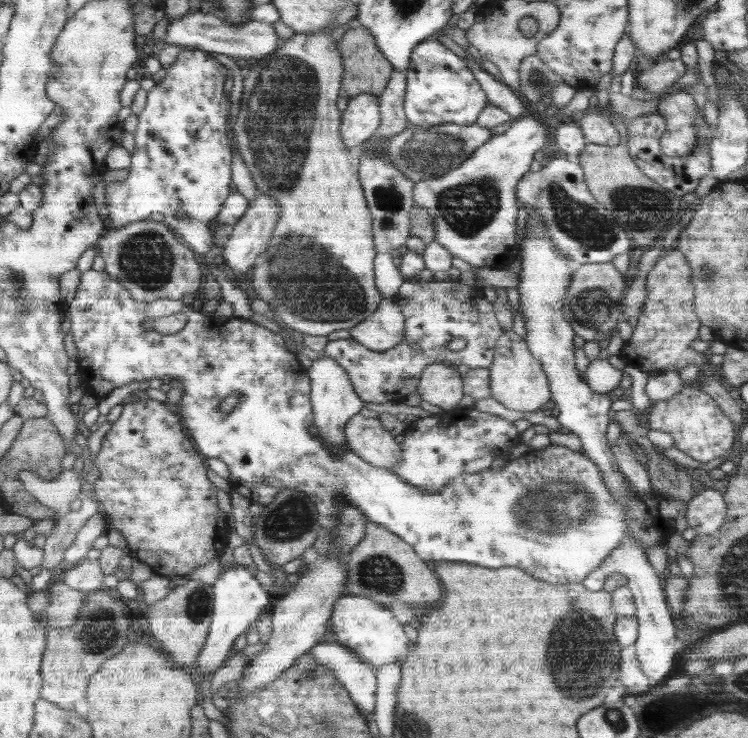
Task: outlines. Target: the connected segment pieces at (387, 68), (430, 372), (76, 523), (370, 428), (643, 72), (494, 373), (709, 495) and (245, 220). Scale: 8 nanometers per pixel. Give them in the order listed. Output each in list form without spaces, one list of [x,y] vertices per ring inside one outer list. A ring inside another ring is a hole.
[[[362,25],[358,28],[348,29],[338,41],[338,46],[344,60],[343,87],[348,96],[352,98],[363,92],[371,92],[377,97],[380,96],[390,82],[393,64],[383,55],[372,33]]]
[[[442,363],[428,365],[419,380],[418,391],[426,400],[443,410],[460,408],[464,404],[464,372],[460,368],[447,367]]]
[[[86,496],[82,498],[79,510],[70,510],[68,514],[58,518],[43,548],[42,569],[54,569],[63,565],[64,551],[74,542],[78,531],[97,513],[97,510],[96,501]]]
[[[354,415],[346,426],[347,450],[378,468],[389,469],[403,460],[391,432],[379,418]]]
[[[664,59],[638,69],[636,85],[648,92],[663,93],[686,72],[687,65],[680,59]]]
[[[513,330],[504,331],[500,335],[500,344],[496,347],[496,364],[491,364],[489,370],[491,397],[498,400],[506,408],[523,412],[539,410],[542,404],[551,400],[550,381],[543,365],[532,356],[526,346],[526,341]]]
[[[708,488],[696,493],[688,502],[685,516],[688,526],[698,535],[709,536],[719,530],[727,516],[726,496],[720,491]]]
[[[257,194],[255,200],[252,201],[251,208],[230,230],[230,238],[224,244],[224,252],[221,256],[223,257],[223,264],[229,266],[230,270],[234,272],[234,276],[237,278],[237,285],[242,284],[238,281],[238,278],[244,276],[254,266],[254,260],[258,258],[258,254],[267,251],[275,232],[275,224],[278,223],[276,222],[278,214],[280,214],[280,208],[276,206],[276,202],[274,202],[272,197]]]

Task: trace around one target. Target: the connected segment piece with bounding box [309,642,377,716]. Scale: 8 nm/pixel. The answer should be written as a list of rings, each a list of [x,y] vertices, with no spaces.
[[[334,642],[316,644],[309,655],[318,665],[327,666],[332,672],[336,672],[336,678],[344,688],[352,695],[356,706],[364,716],[370,716],[375,712],[377,699],[376,667],[366,663],[358,655],[347,647],[338,646]]]

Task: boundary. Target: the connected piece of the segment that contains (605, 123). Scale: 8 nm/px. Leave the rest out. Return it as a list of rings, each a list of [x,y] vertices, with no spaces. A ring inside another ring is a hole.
[[[609,110],[588,112],[588,114],[584,112],[580,120],[580,128],[588,144],[614,147],[621,143],[618,130],[610,121]]]

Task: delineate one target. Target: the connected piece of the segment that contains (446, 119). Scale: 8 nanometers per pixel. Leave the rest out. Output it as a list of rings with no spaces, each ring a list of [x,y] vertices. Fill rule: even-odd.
[[[437,38],[423,40],[416,46],[406,76],[407,94],[403,108],[412,126],[427,127],[446,123],[471,125],[477,121],[480,111],[489,104],[486,93],[464,60],[442,46]]]

